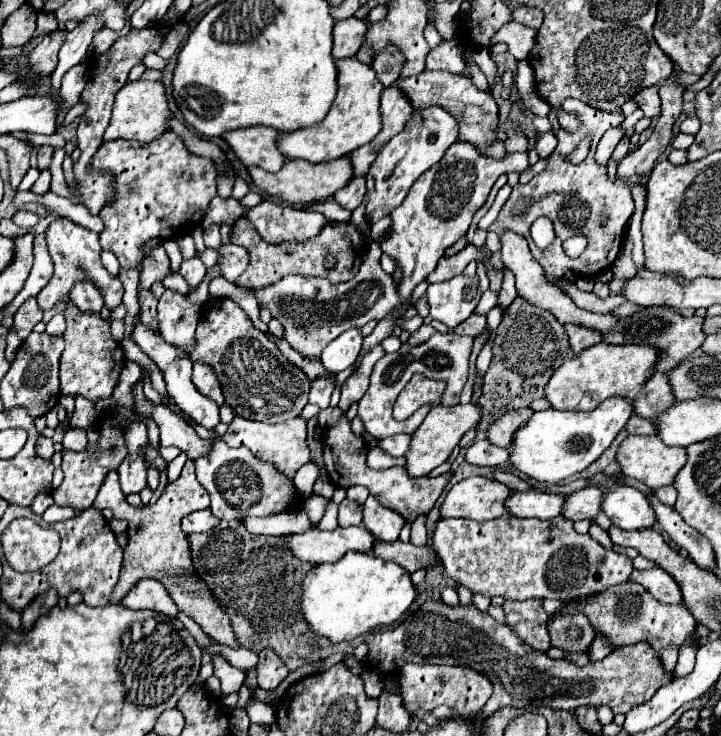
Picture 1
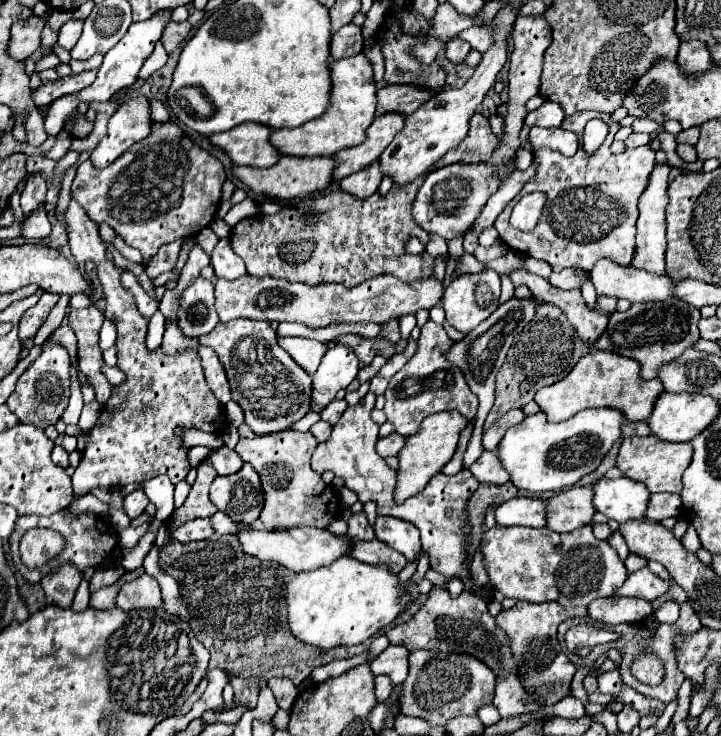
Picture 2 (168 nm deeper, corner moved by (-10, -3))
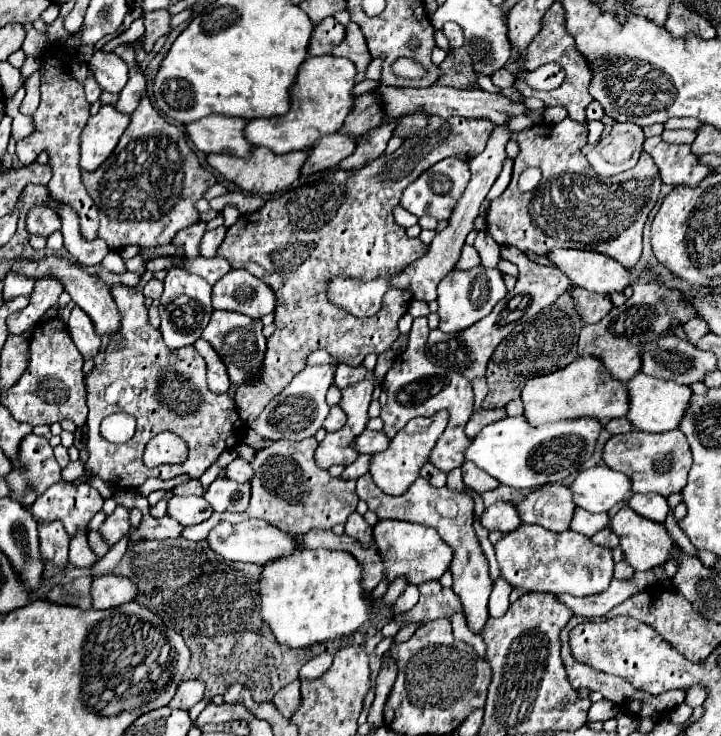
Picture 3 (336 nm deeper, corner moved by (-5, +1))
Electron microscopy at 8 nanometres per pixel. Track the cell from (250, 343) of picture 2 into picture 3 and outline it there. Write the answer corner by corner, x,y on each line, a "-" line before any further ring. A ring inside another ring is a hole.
214,311
208,327
204,329
202,337
216,349
222,363
228,369
230,383
240,387
248,381
252,381
264,367
264,355
266,355
266,337
262,335
262,321
250,319
242,313
230,313
230,311

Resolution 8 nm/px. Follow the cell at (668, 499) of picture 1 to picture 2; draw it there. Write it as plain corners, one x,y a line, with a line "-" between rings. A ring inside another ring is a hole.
655,493
649,497
645,517
651,521
663,521
667,517
677,517
681,513
681,497
671,493

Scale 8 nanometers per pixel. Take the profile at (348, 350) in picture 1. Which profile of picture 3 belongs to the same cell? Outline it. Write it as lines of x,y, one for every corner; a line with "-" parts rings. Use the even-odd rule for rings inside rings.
316,365
316,367
304,367
260,413
260,417
254,421
254,431
260,437
266,437
270,441
276,439
290,439
300,441
304,437
312,437
324,423
326,413
330,411
326,403
326,391
334,383
336,365

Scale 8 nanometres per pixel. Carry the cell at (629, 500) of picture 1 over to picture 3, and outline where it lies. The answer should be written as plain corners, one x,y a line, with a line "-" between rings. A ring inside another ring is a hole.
598,465
580,471
570,489
578,507
590,513
610,513
616,503
628,501
632,495
630,487
630,477
618,471
610,471
606,465

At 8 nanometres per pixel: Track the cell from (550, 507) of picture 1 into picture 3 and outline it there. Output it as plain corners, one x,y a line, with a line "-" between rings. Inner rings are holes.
500,501
482,513
482,527
486,527
488,531
494,529
500,533
508,533
510,529
516,529
520,523
520,513
514,503

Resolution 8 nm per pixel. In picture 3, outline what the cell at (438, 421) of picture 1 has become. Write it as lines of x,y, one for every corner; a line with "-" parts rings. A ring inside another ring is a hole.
446,409
434,413
432,417
414,417
408,421
408,425
390,441
390,447
378,455
372,457
370,475
374,483
388,495
402,495
406,489
416,481
420,475
420,469
430,461
430,453
438,441
438,437
444,433
448,425
450,413

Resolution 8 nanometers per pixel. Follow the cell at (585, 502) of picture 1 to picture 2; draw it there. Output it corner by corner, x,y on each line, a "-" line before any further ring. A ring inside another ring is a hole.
571,487
547,499
545,527
557,533
569,533
577,527
587,525
595,515
595,507
591,499
593,499
591,487

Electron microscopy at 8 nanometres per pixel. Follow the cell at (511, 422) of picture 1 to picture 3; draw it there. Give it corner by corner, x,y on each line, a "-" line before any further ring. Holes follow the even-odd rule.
480,409
480,411
476,411
476,413
470,417
470,421
466,423
466,435
468,435
470,439
474,439
486,425
490,425
490,423
494,423
494,421
500,421
500,419
504,419
504,417
506,417
506,409
490,409
490,411

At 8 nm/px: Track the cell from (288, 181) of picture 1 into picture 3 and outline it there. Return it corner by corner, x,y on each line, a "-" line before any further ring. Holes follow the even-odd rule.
256,147
250,161
240,159
240,157
230,157
230,155
208,155
208,163
218,173
222,173
228,181
236,183
240,189
254,195
274,195
274,193
286,191
300,177
300,171
306,159
308,159
308,151
292,151
292,153
278,155
264,147

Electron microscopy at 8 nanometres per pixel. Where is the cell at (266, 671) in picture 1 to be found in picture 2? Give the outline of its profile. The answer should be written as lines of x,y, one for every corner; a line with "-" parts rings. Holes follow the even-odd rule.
271,679
269,681
269,687
277,699
277,705
285,711
291,711
297,695
299,695
299,689
289,681
289,679

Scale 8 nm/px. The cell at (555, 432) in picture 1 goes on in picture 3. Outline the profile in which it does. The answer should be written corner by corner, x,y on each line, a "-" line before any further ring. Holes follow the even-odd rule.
524,415
522,417
504,417
502,421
498,421
494,425
486,425
486,429
482,429
482,433
478,433
478,437
472,439
464,457
474,461
480,469
490,473
502,485
516,487
516,489
532,489
532,487
542,487
548,483
560,483
574,471
578,471
580,465
592,457
600,431
602,431
602,425
594,417
578,417
572,421
570,419
554,421
554,423
544,423
538,427
528,425

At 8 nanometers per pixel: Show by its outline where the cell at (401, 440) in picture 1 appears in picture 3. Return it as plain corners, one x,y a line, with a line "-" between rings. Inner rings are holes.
366,429
356,441
358,453
368,453
368,455
376,455
380,451
386,451
388,445
390,445
390,439
386,437
384,431
370,431
370,429

